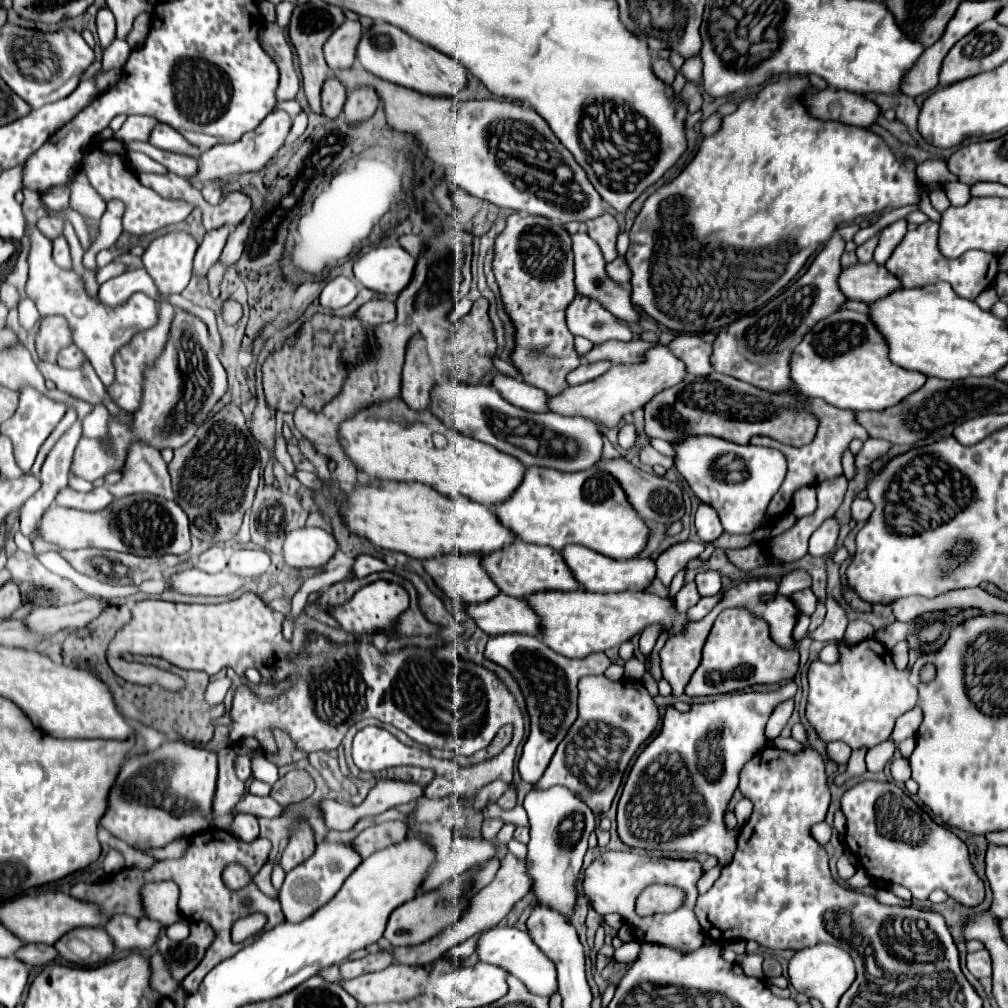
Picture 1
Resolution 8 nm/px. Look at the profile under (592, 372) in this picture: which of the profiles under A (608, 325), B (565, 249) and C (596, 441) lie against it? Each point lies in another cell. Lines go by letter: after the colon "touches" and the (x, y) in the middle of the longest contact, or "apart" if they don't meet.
A: apart
B: touches (571, 371)
C: apart

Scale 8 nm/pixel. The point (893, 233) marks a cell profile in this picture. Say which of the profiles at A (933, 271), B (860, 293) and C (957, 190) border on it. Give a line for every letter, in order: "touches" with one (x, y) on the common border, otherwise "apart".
A: touches (895, 247)
B: touches (878, 263)
C: apart

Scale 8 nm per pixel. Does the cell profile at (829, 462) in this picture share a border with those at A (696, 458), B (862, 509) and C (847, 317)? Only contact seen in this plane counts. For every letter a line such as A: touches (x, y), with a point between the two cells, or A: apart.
A: touches (784, 477)
B: apart
C: touches (830, 403)

